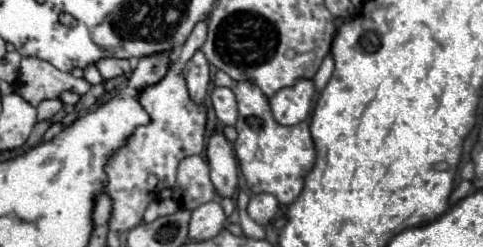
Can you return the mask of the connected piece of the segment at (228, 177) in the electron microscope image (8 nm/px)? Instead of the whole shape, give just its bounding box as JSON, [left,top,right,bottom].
[207,131,239,197]

